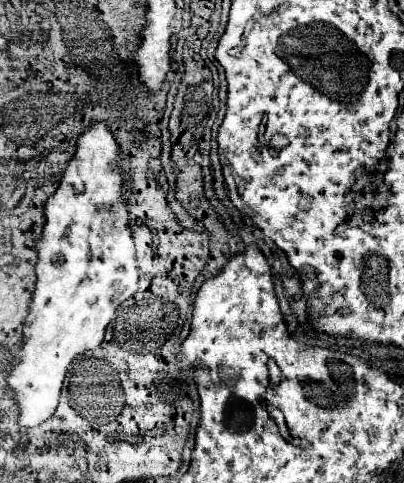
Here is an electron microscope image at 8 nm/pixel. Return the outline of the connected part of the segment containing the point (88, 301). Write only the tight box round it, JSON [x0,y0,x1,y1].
[8,121,138,427]

